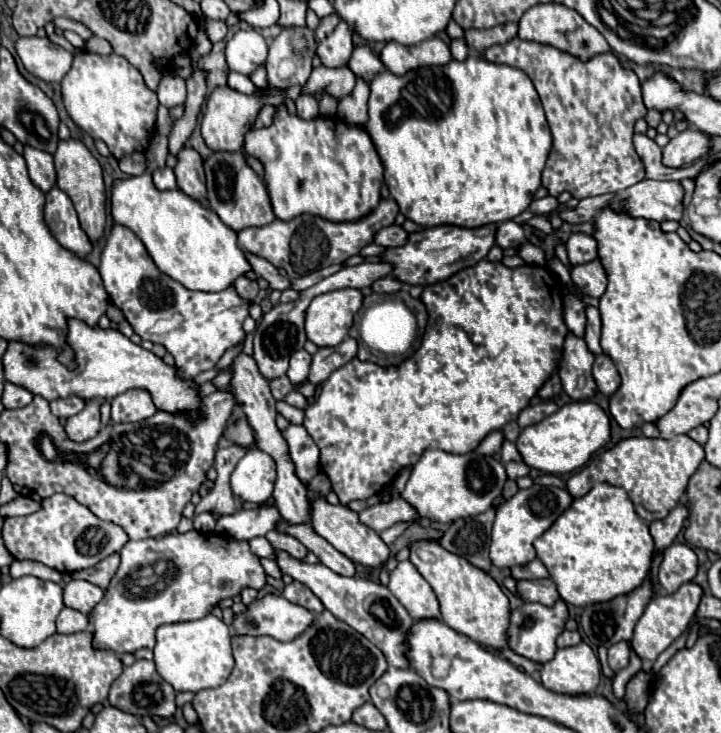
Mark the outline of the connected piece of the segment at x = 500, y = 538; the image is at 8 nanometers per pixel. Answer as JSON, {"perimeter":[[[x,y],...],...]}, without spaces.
{"perimeter":[[[534,484],[532,488],[518,490],[496,512],[496,520],[492,528],[492,544],[490,544],[490,558],[494,566],[510,568],[510,566],[528,564],[530,560],[534,560],[536,550],[532,542],[538,536],[542,536],[570,508],[570,504],[572,504],[572,496],[564,488]]]}

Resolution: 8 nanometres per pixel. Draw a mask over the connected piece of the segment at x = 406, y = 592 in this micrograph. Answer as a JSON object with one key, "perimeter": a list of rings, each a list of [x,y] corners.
{"perimeter":[[[410,560],[398,562],[396,570],[390,572],[388,590],[394,592],[398,602],[408,610],[408,614],[416,622],[418,620],[442,620],[434,590],[410,564]]]}

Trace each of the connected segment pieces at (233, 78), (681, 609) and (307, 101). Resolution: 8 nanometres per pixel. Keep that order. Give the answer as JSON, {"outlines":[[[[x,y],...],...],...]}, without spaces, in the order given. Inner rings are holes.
{"outlines":[[[[230,72],[228,74],[228,86],[238,90],[238,92],[242,92],[242,94],[256,94],[258,92],[258,88],[250,82],[250,78],[242,76],[238,72]]],[[[688,582],[688,584],[682,584],[674,594],[668,594],[668,596],[654,596],[650,600],[650,604],[646,606],[642,618],[638,620],[636,628],[634,628],[634,636],[630,640],[630,646],[636,650],[636,654],[642,658],[642,660],[650,660],[654,662],[658,658],[660,652],[664,652],[692,622],[692,618],[696,616],[696,610],[700,606],[700,600],[704,596],[704,590],[694,584],[694,582]]],[[[302,94],[296,100],[296,112],[298,112],[298,116],[302,116],[306,120],[312,120],[314,116],[318,116],[318,100],[310,94]]]]}

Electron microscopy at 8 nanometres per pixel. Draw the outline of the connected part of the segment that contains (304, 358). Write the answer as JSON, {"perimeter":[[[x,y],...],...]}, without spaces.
{"perimeter":[[[298,350],[298,352],[294,352],[294,356],[290,356],[288,378],[292,384],[300,384],[302,380],[306,380],[308,370],[310,370],[310,362],[312,362],[312,356],[306,350]]]}

